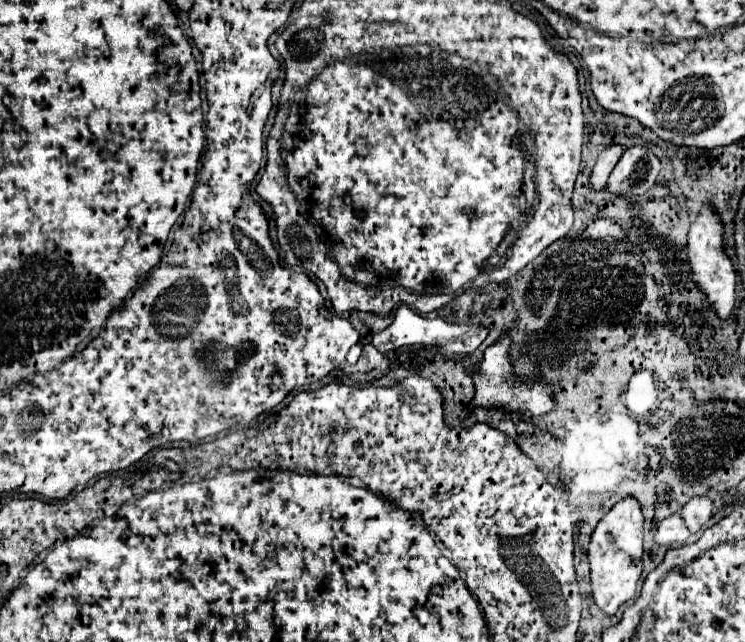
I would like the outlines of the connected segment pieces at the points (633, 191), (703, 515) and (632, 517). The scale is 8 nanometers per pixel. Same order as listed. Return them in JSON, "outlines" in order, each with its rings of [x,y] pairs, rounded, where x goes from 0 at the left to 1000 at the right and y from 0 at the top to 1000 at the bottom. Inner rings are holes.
{"outlines":[[[[844,227],[817,274],[817,296],[836,305],[866,302],[885,271],[885,246],[871,227]]],[[[933,773],[917,791],[914,804],[928,829],[936,829],[957,804],[957,779],[952,773]]],[[[842,773],[828,782],[801,816],[791,844],[791,879],[793,879],[793,913],[799,941],[812,956],[826,956],[828,947],[852,928],[855,903],[863,888],[863,794],[855,776]]]]}

